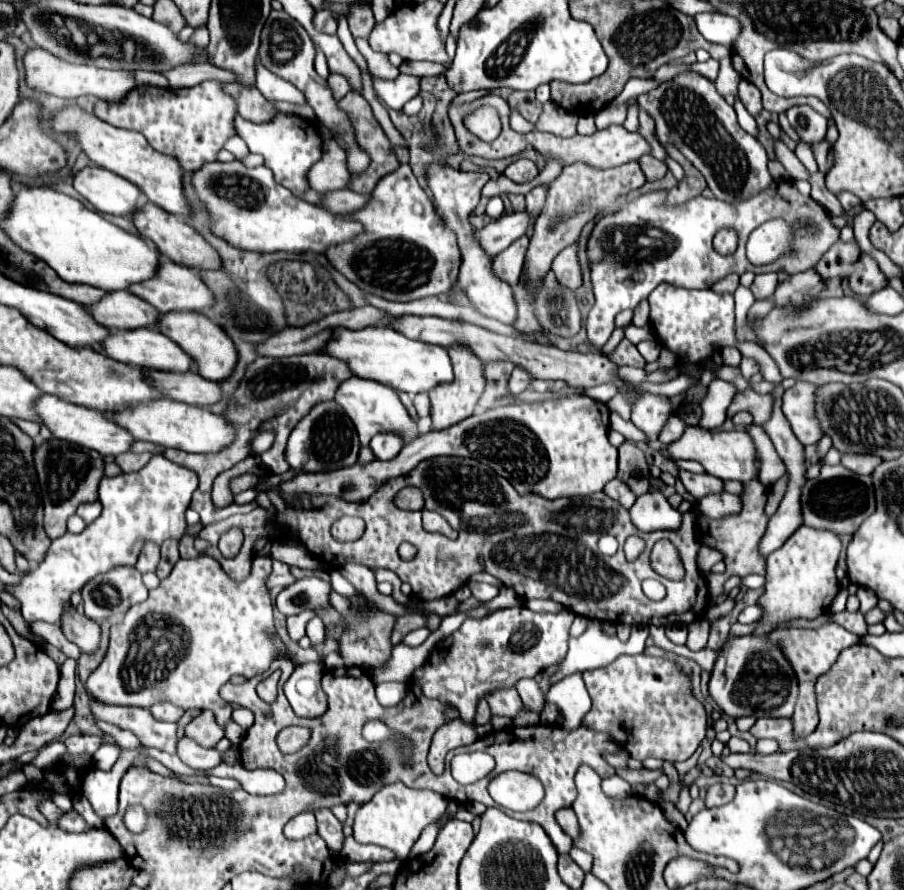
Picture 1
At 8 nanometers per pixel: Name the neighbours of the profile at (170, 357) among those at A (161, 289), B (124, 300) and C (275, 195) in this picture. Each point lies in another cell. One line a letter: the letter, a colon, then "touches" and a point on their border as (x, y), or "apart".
A: apart
B: touches (132, 329)
C: apart

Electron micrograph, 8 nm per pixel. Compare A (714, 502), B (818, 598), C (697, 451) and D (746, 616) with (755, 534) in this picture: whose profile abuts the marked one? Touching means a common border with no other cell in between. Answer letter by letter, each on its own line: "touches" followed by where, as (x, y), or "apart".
A: touches (723, 516)
B: touches (765, 566)
C: touches (749, 480)
D: apart

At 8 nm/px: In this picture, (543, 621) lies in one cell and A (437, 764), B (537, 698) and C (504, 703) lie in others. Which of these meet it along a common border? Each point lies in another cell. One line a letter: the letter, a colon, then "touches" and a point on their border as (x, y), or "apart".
A: touches (462, 719)
B: touches (522, 677)
C: touches (496, 689)

